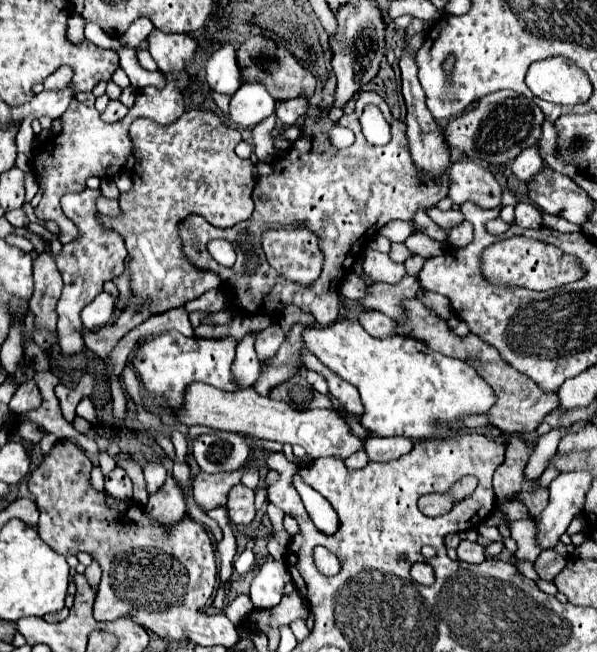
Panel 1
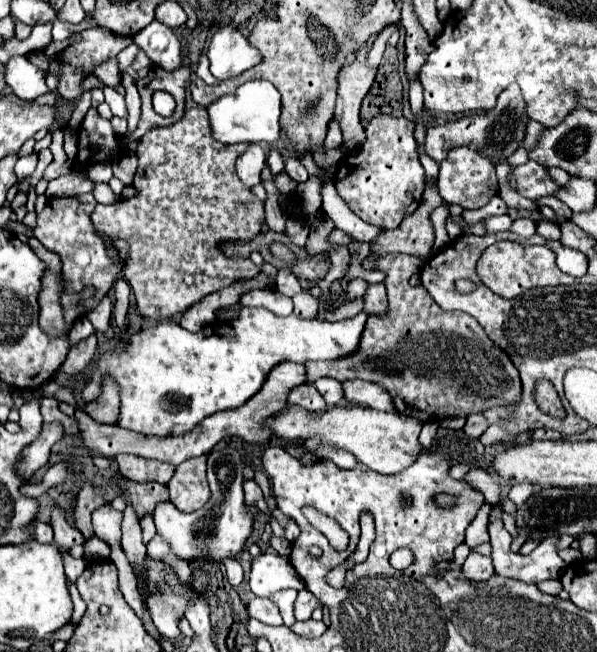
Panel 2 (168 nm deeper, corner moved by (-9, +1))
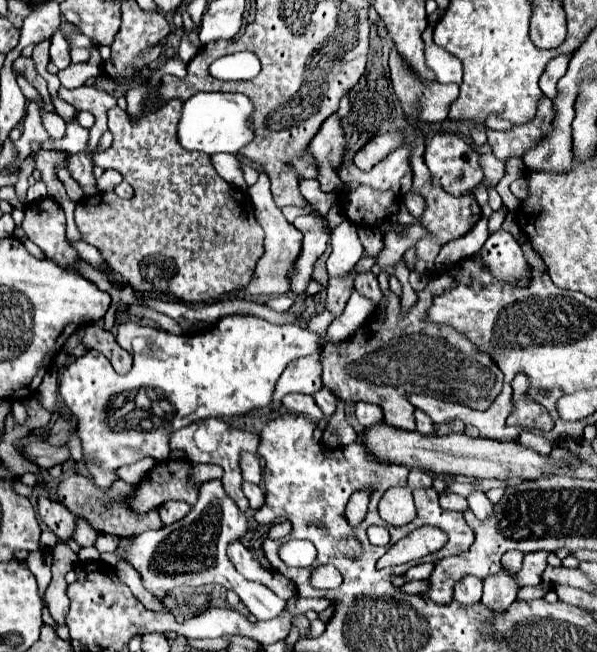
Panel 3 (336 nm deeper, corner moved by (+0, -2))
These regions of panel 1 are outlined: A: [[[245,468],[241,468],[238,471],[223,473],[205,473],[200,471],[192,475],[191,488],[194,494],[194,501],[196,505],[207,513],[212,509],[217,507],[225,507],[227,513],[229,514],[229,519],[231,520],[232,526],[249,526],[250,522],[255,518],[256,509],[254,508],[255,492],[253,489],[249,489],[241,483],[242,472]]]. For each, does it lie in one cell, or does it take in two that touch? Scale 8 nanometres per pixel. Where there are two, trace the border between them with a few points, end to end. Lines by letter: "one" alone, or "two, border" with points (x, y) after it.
A: two, border (240, 482), (234, 484), (227, 493), (227, 511)

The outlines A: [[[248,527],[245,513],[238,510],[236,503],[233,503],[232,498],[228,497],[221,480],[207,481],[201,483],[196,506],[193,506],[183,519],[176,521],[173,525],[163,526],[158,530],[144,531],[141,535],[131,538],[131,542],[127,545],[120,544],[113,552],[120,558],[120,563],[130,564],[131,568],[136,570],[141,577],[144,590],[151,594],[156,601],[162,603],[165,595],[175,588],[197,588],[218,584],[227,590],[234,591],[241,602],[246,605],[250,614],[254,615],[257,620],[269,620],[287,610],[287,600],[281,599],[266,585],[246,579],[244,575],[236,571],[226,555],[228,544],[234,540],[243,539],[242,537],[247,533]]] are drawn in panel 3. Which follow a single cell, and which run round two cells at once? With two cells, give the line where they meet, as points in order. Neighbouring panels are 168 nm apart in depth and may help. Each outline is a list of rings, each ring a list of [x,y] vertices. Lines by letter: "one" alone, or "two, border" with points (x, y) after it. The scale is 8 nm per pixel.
A: one

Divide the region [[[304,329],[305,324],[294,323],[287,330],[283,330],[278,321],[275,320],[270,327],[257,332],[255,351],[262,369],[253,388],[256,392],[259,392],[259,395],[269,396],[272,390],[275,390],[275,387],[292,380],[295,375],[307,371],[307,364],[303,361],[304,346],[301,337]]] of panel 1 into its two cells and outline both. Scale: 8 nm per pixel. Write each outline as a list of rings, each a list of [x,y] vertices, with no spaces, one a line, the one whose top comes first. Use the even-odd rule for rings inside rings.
[[[276,320],[267,329],[257,332],[255,351],[261,367],[277,357],[284,338],[285,330]]]
[[[294,323],[285,330],[284,342],[280,346],[277,357],[262,366],[260,376],[253,385],[259,395],[269,396],[275,387],[295,378],[295,375],[307,371],[303,361],[303,340],[301,337],[305,324]]]

